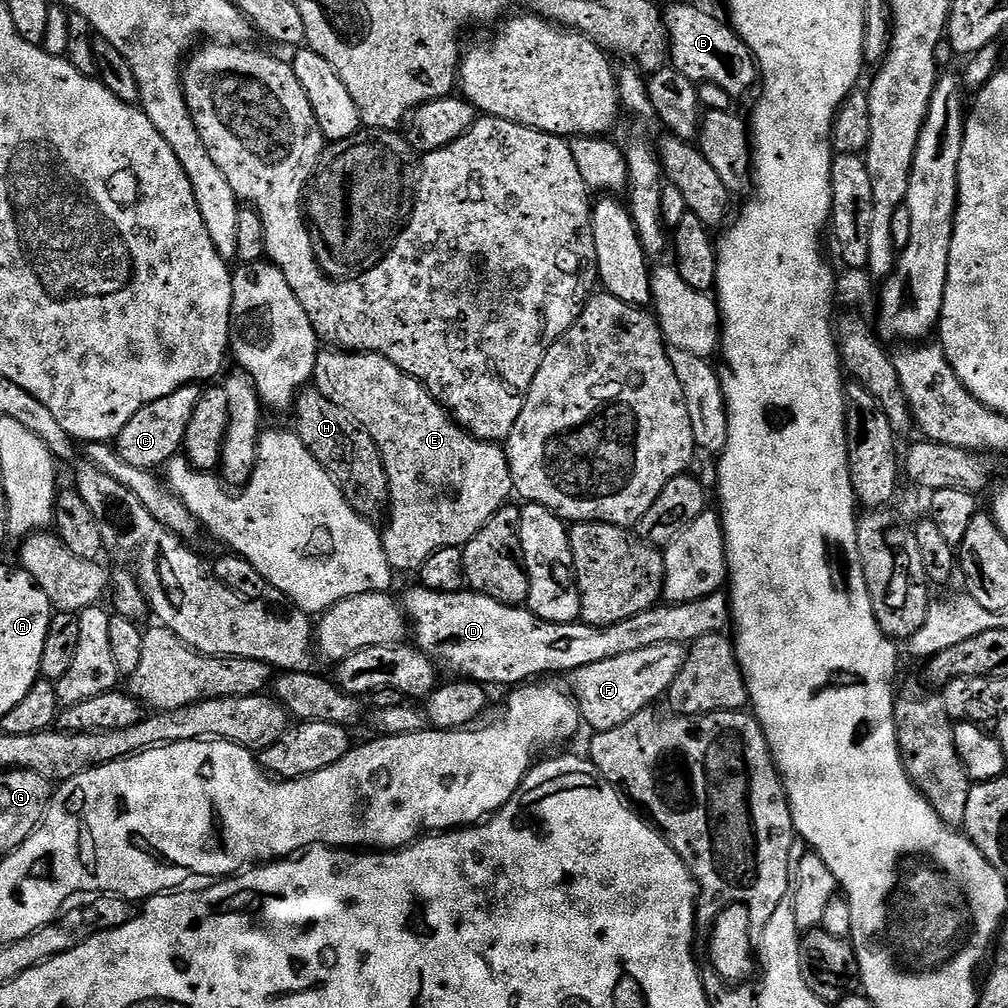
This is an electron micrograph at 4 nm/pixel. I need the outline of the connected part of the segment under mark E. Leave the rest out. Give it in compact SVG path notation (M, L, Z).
M324 351L316 358L315 391L345 408L368 431L378 446L388 475L390 515L387 517L388 529L382 532L388 565L397 573L415 573L430 554L443 548L463 549L474 534L494 518L496 511L511 501L508 499L513 499L507 451L499 443L479 440L464 431L419 380L407 376L385 356L376 352Z

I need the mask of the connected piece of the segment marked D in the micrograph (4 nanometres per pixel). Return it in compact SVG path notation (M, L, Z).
M415 586L409 590L405 596L402 596L402 607L410 621L411 631L414 633L415 647L421 652L425 652L431 660L436 661L441 669L444 668L448 672L453 672L453 677L463 678L469 682L475 682L481 686L489 686L488 684L512 684L508 686L520 686L525 682L535 681L537 678L548 678L551 672L565 672L571 674L577 672L582 666L594 666L594 662L606 662L606 658L618 658L621 654L630 654L634 650L646 650L646 646L658 646L662 642L670 642L671 644L683 644L691 646L695 644L698 638L706 638L707 636L718 636L725 631L724 627L733 623L732 619L732 602L729 593L724 590L707 594L705 597L698 598L696 601L682 601L680 603L661 602L655 608L646 610L642 614L634 614L634 618L626 618L617 624L607 624L601 628L596 628L593 624L585 624L577 622L574 624L559 624L558 622L546 622L542 618L538 618L533 612L528 611L527 607L517 606L515 604L503 604L494 598L484 596L481 592L473 592L471 590L461 590L458 592L435 592L423 586Z

